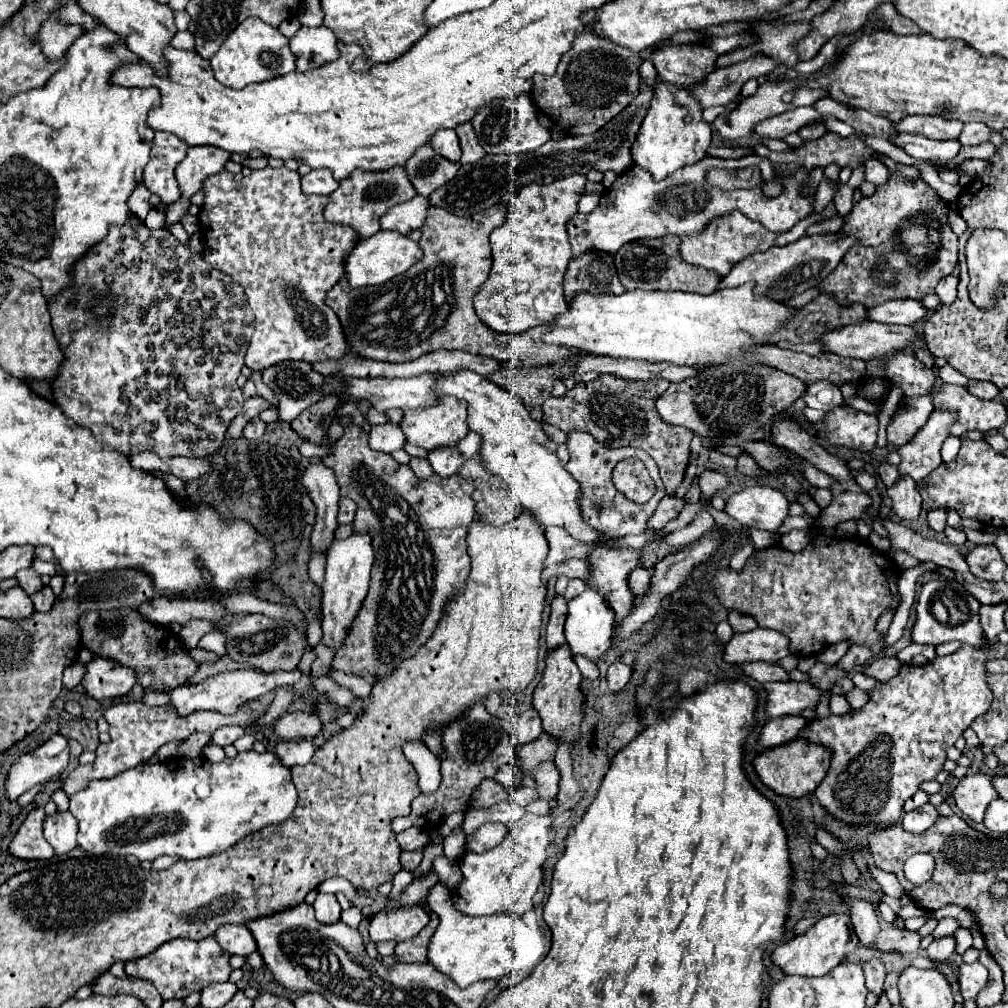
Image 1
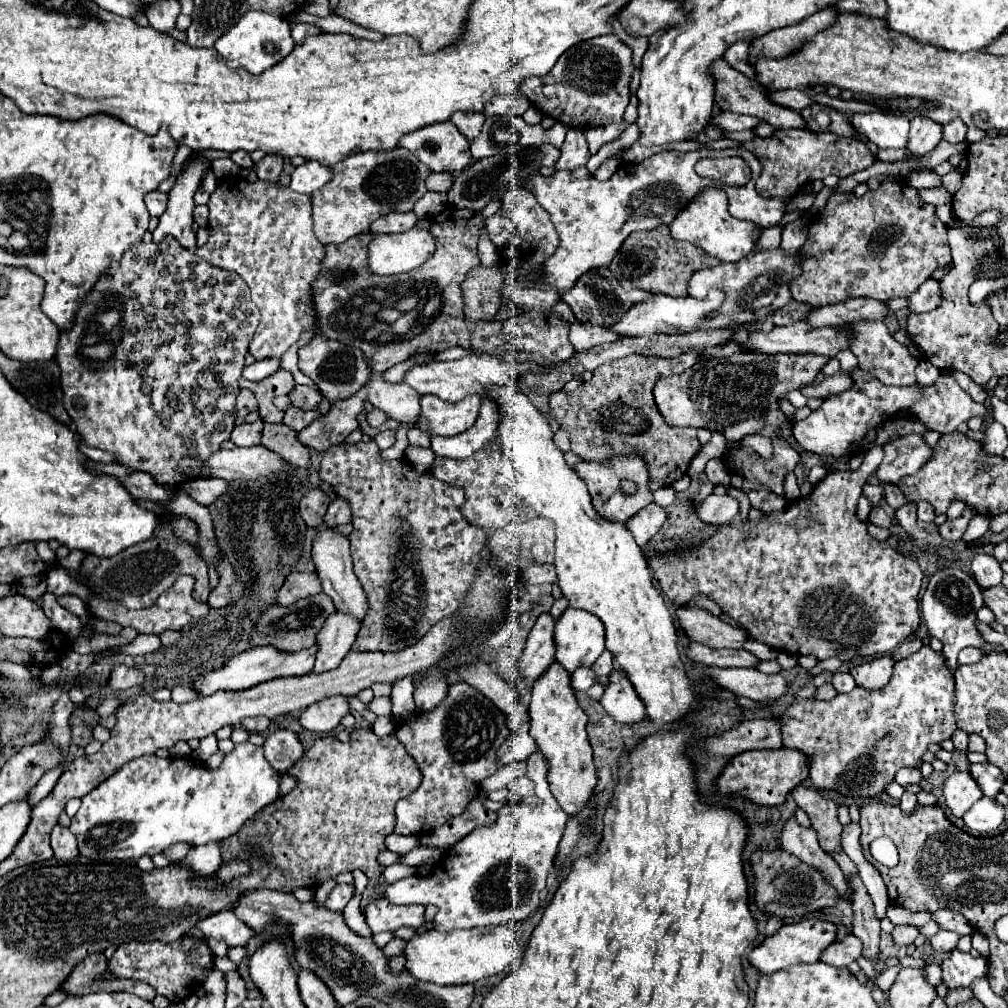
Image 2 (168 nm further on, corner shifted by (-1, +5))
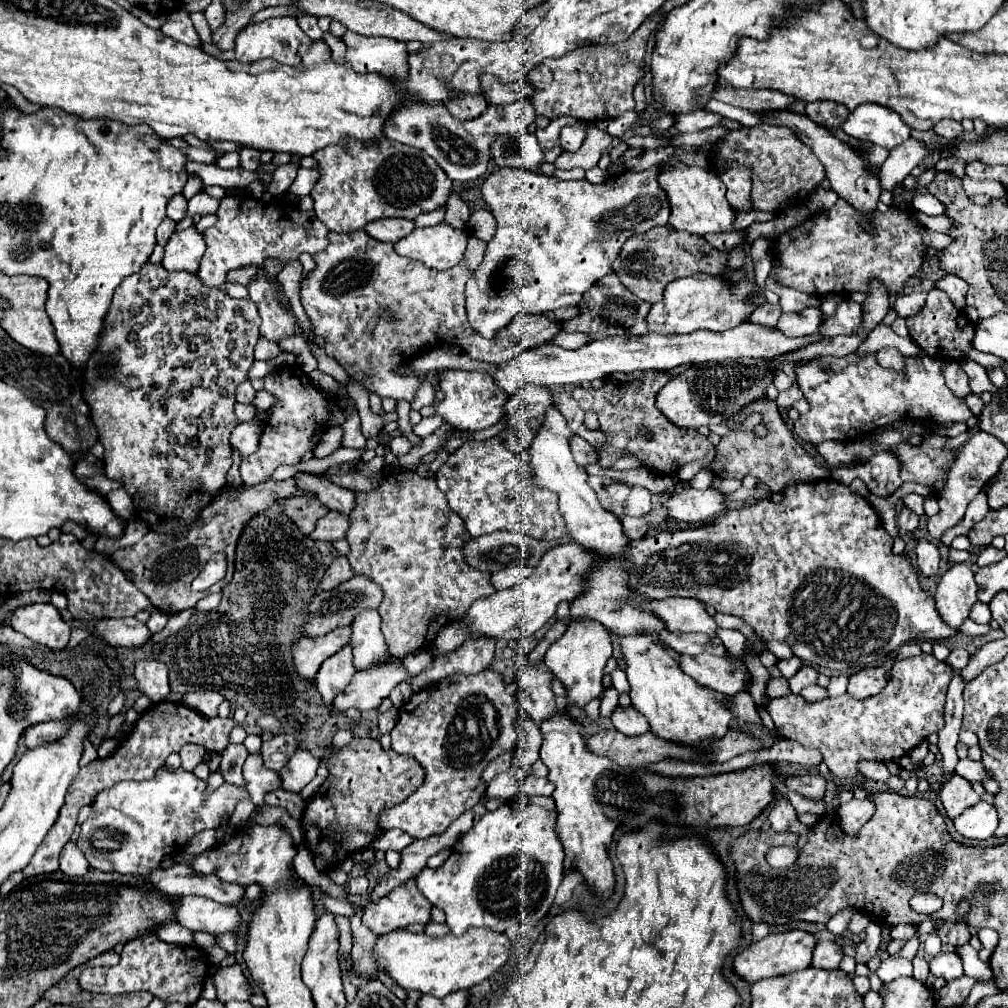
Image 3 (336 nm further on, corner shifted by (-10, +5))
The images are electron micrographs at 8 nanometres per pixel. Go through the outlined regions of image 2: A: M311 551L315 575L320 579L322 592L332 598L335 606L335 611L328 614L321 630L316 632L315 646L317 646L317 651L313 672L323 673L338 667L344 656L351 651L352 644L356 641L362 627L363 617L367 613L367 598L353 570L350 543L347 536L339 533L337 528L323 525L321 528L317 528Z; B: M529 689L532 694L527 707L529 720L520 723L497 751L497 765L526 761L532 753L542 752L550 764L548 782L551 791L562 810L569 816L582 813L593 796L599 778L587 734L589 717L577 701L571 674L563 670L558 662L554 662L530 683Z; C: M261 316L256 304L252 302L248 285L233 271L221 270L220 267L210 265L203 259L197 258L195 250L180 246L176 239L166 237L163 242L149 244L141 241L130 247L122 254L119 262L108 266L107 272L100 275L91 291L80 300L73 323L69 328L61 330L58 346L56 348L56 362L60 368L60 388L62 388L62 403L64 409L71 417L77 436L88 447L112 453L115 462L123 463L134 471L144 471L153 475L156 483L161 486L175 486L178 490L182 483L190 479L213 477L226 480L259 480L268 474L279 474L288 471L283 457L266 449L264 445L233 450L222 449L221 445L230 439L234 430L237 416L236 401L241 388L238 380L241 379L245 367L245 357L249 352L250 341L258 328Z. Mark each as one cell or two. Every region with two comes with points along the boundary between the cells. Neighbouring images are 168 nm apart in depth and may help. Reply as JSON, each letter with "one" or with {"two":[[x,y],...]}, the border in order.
{"A":{"two":[[335,608],[354,614],[361,620]]},"B":{"two":[[529,720],[528,732],[539,750]]},"C":{"two":[[221,448],[211,454],[199,466],[199,475]]}}

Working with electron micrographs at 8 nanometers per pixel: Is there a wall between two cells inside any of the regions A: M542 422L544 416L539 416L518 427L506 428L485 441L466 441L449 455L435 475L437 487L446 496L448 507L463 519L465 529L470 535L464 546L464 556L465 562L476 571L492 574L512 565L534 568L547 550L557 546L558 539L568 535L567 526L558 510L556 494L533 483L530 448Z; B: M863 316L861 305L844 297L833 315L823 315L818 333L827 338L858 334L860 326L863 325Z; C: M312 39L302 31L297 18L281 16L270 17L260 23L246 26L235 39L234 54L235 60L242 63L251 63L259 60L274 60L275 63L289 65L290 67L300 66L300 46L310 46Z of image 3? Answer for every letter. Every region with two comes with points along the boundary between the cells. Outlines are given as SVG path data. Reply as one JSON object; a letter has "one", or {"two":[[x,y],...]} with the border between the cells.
{"A":{"two":[[470,538],[478,537],[494,530],[511,530],[540,540],[553,540],[555,542]]},"B":"one","C":"one"}

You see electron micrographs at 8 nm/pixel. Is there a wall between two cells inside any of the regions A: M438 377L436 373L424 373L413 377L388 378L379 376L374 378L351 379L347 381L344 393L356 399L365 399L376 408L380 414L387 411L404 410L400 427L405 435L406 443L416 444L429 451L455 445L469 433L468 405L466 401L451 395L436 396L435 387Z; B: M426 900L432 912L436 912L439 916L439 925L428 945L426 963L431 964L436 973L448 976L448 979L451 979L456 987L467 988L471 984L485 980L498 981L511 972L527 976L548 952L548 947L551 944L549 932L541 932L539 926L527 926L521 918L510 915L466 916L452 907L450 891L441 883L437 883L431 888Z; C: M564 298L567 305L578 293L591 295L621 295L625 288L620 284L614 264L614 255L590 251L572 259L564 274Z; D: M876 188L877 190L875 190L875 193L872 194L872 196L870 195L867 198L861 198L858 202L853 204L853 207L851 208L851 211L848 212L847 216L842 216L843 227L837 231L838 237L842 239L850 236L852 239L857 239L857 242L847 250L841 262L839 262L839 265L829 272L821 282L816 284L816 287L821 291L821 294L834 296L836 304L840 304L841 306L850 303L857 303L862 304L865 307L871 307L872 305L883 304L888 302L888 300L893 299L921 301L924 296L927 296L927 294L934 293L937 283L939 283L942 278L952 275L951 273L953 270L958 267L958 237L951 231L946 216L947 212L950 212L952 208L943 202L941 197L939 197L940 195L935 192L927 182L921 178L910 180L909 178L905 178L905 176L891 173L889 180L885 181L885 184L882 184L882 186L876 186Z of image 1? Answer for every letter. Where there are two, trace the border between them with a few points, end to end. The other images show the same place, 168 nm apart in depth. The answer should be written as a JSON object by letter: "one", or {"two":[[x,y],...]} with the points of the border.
{"A":{"two":[[441,397],[430,405],[404,411]]},"B":"one","C":"one","D":"one"}

